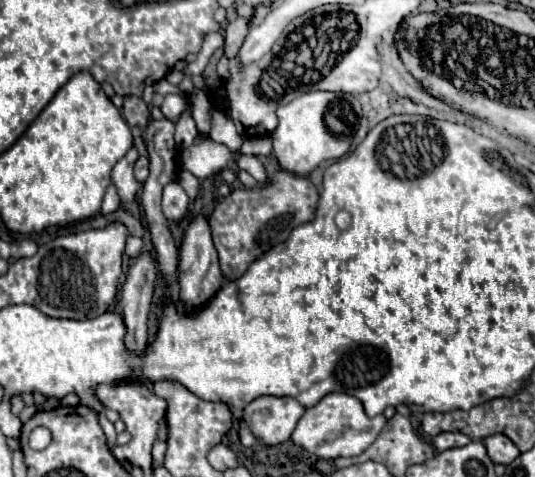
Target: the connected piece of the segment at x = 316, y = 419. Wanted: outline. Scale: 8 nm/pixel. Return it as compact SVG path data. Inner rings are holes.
M327 394L319 404L305 410L291 438L297 446L305 448L307 452L319 458L357 456L375 442L383 426L385 426L385 416L379 414L375 418L369 418L363 410L361 400L351 398L349 394Z

